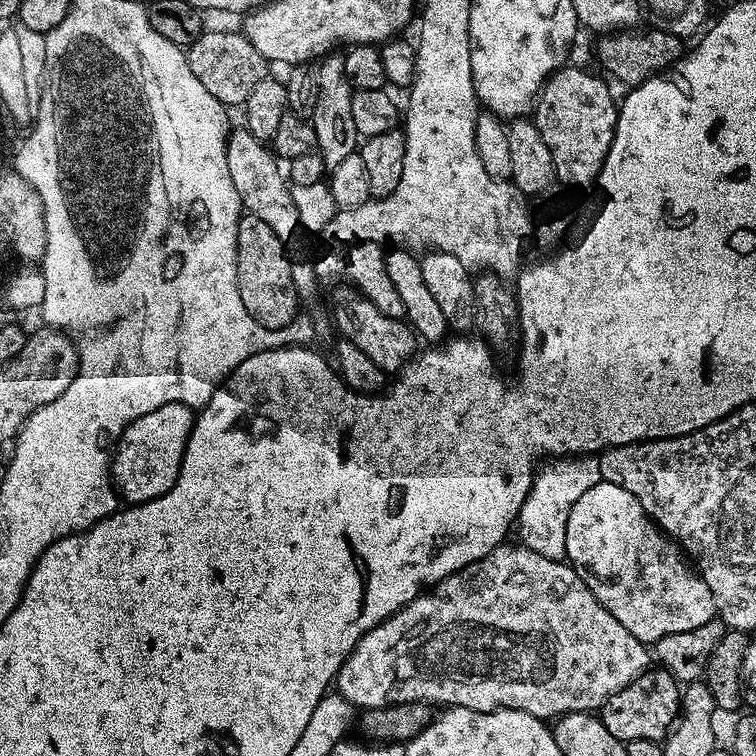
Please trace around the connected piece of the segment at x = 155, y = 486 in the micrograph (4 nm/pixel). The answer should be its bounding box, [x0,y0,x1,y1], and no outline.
[111,404,193,505]

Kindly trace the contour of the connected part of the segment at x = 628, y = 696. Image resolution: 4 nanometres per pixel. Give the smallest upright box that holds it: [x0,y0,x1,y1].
[598,667,681,742]

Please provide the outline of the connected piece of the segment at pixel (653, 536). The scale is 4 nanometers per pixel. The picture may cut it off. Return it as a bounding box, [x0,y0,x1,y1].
[564,480,718,642]

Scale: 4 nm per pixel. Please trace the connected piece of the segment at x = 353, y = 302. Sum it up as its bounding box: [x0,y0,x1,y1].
[331,286,418,374]

